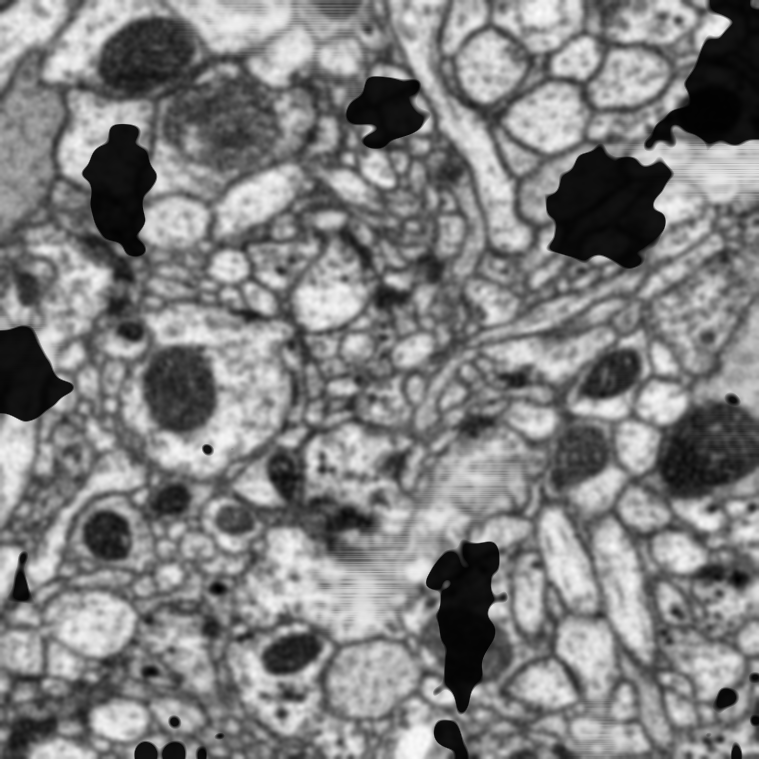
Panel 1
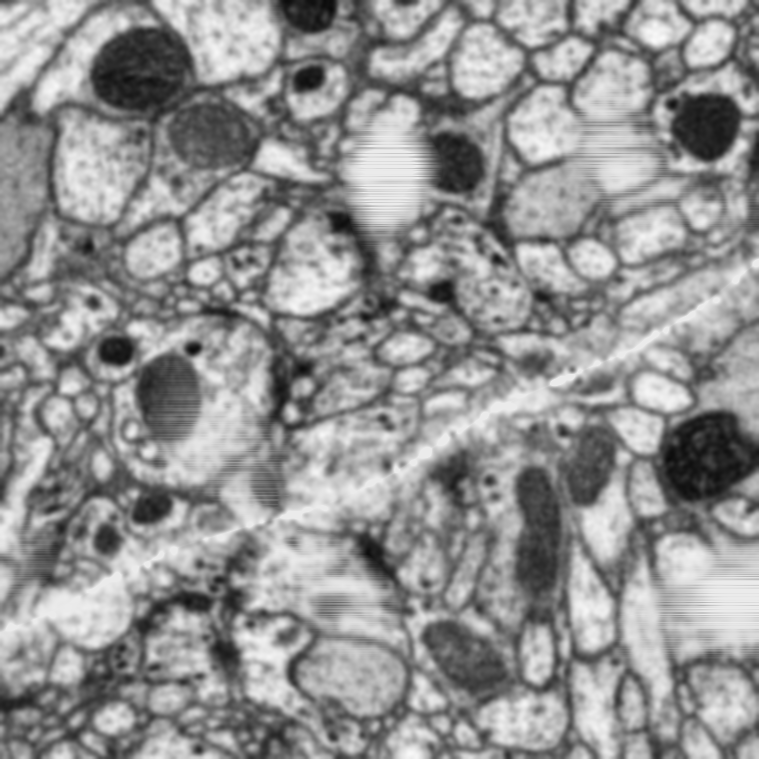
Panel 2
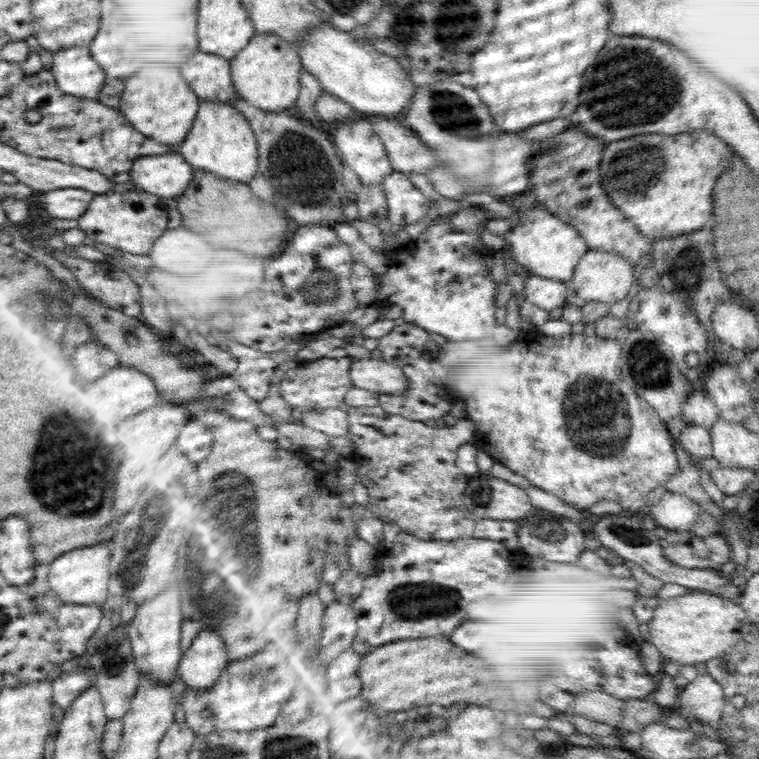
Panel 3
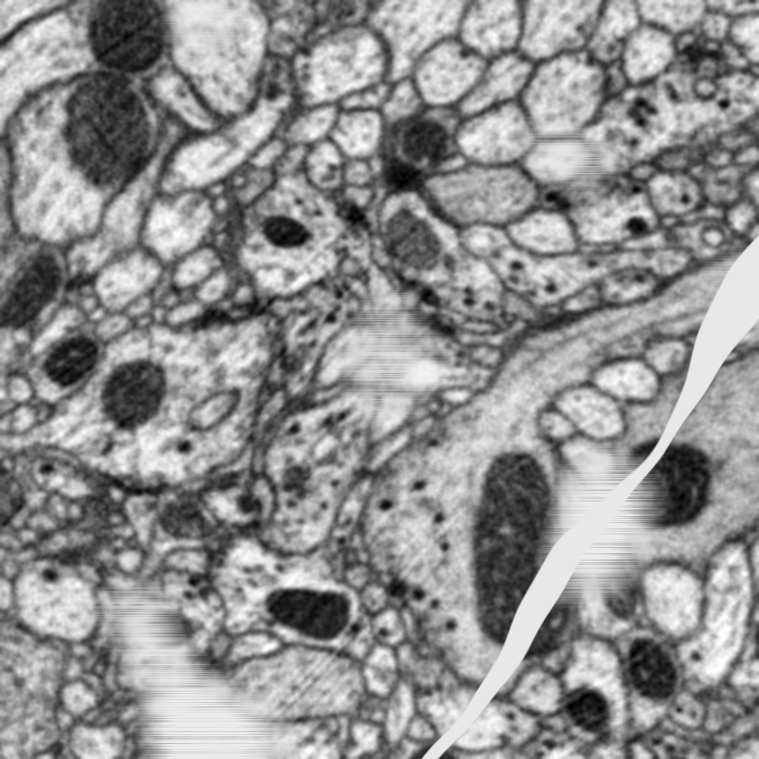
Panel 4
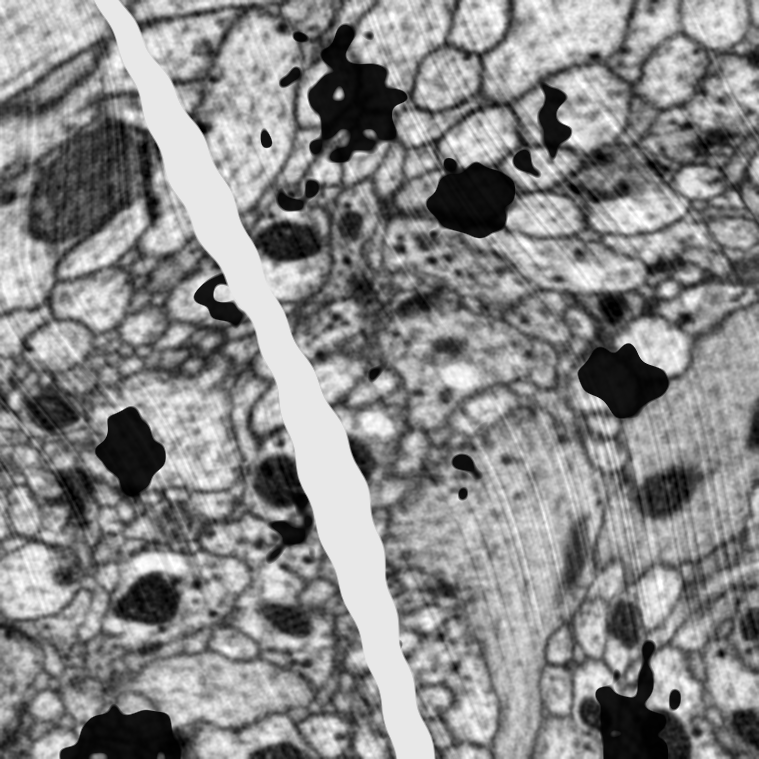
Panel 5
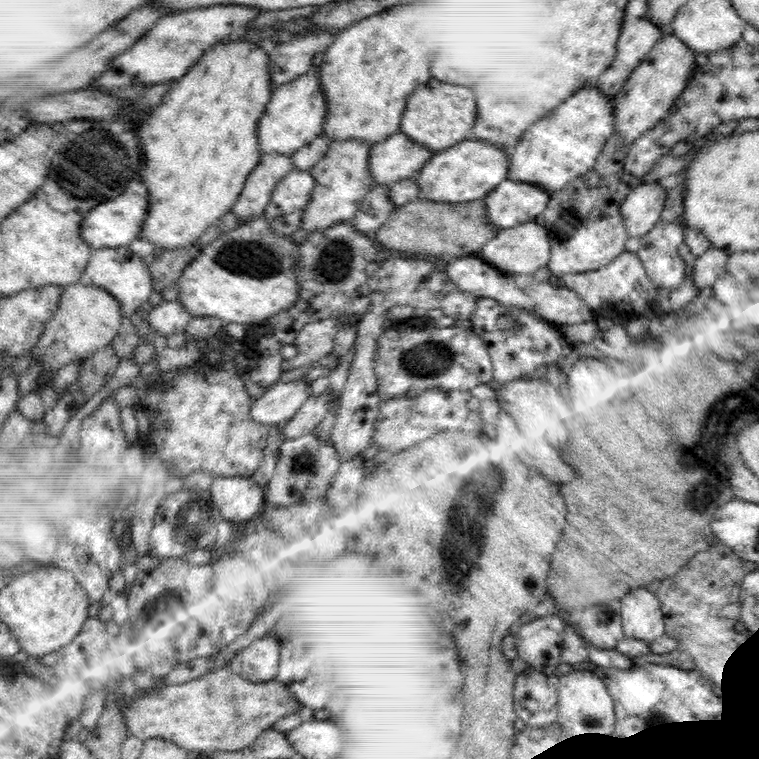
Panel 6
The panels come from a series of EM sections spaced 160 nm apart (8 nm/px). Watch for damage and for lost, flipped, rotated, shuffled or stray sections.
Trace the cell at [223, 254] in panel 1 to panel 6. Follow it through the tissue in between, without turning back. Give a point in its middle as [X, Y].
[169, 319]

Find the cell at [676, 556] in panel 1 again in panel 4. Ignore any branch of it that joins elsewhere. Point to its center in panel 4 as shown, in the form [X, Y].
[673, 598]

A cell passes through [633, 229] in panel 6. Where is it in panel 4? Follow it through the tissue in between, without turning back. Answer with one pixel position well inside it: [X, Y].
[670, 192]

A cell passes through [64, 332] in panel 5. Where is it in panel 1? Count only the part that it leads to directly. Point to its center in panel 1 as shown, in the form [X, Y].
[172, 223]

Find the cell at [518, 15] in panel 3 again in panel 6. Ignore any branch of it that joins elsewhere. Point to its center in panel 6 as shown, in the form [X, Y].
[199, 141]

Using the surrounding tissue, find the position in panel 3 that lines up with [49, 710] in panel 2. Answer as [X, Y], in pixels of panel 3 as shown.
[724, 729]

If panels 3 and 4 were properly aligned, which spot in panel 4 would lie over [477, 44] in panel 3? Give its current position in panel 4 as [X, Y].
[262, 0]

